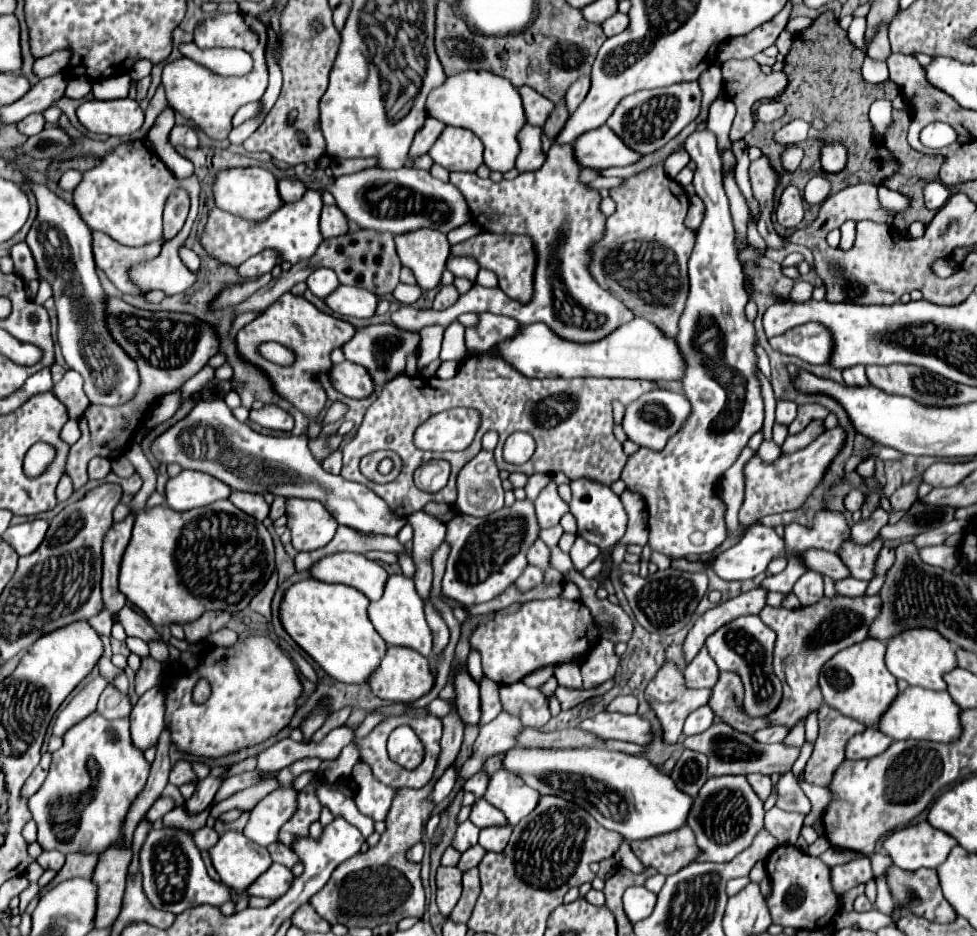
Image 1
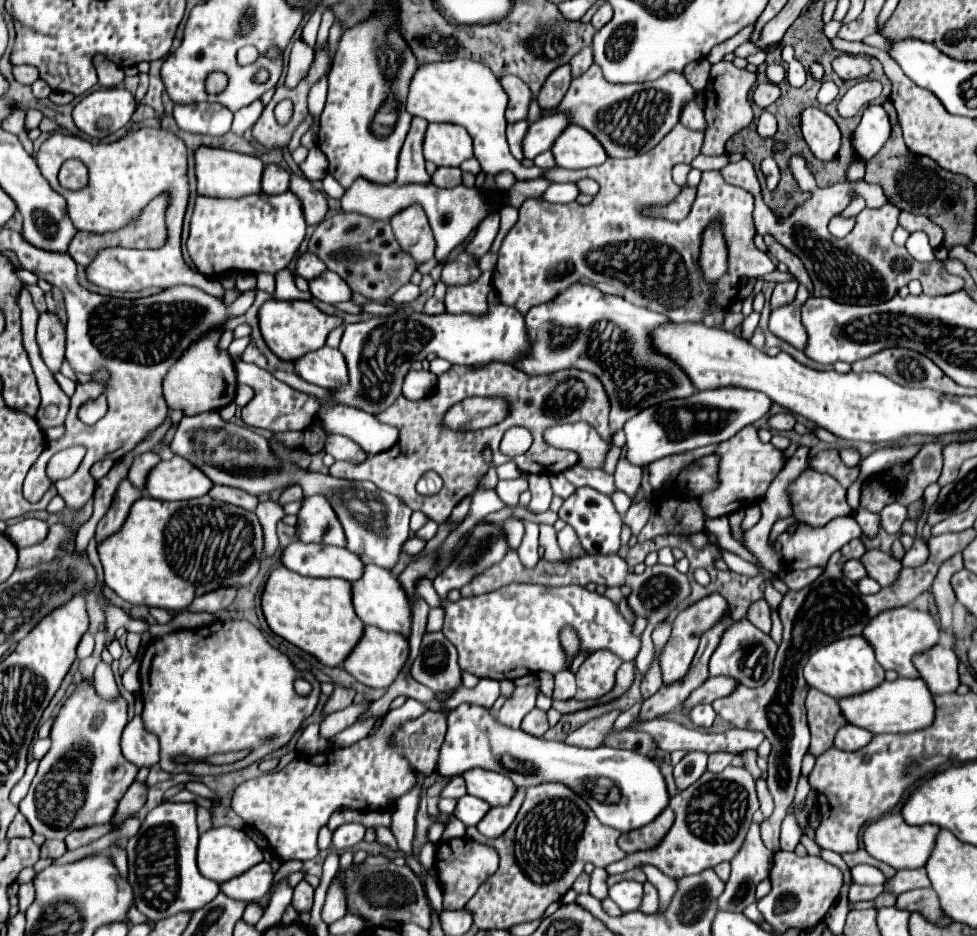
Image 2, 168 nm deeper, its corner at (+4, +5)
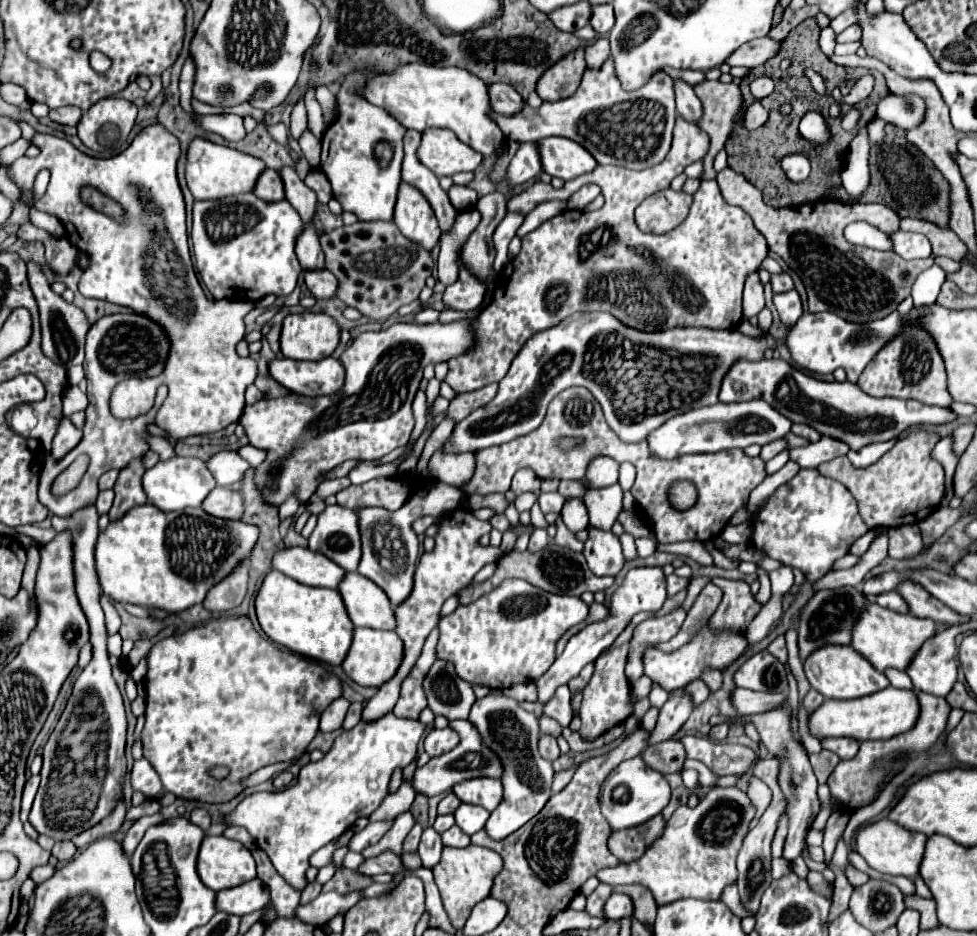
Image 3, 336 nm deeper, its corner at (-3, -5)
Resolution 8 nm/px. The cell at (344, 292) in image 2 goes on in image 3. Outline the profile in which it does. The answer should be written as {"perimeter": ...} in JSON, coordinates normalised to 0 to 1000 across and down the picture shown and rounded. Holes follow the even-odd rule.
{"perimeter":[[[311,288],[311,301],[315,310],[321,314],[323,321],[336,321],[342,318],[342,310],[346,310],[346,299],[338,288]]]}

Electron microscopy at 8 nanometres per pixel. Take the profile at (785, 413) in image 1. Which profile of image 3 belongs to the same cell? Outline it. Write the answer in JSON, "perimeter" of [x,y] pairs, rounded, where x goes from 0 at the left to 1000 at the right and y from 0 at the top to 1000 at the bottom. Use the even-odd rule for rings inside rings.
{"perimeter":[[[813,453],[813,455],[811,455],[811,462],[813,462],[815,466],[821,466],[821,468],[829,470],[829,472],[837,472],[837,468],[839,468],[839,464],[837,464],[833,457],[825,455],[825,453]]]}

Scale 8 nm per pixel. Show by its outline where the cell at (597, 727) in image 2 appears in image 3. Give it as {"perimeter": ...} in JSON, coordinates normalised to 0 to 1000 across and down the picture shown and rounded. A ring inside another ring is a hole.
{"perimeter":[[[588,821],[577,823],[577,825],[569,825],[569,829],[567,829],[567,840],[565,840],[567,848],[575,846],[575,844],[581,840],[581,835],[585,833],[585,827],[588,827]]]}

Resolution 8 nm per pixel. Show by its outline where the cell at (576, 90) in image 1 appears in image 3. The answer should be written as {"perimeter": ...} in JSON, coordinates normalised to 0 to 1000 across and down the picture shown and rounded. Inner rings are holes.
{"perimeter":[[[614,38],[606,49],[600,51],[600,68],[612,73],[612,68],[616,71],[616,66],[624,60],[624,43],[622,38]]]}

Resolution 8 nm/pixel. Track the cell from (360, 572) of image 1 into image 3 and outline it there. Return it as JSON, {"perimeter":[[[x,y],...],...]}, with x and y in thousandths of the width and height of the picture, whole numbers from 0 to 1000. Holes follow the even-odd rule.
{"perimeter":[[[309,583],[285,588],[278,596],[278,607],[287,609],[307,624],[325,628],[344,628],[352,613],[352,609],[348,605],[342,605],[338,596]]]}

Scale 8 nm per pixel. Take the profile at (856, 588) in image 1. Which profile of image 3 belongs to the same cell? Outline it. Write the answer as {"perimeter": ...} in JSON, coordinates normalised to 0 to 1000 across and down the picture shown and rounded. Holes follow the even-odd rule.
{"perimeter":[[[917,630],[907,632],[907,635],[901,635],[901,637],[897,639],[897,645],[905,647],[905,650],[911,650],[911,652],[915,652],[915,654],[921,654],[921,656],[931,654],[931,650],[929,650],[927,641],[925,641]]]}

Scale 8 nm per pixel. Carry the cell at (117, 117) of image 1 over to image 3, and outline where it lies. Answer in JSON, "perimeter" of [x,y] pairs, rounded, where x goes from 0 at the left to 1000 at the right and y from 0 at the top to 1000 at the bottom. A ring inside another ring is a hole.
{"perimeter":[[[104,105],[80,130],[80,147],[92,160],[108,160],[129,152],[141,115],[127,105]]]}

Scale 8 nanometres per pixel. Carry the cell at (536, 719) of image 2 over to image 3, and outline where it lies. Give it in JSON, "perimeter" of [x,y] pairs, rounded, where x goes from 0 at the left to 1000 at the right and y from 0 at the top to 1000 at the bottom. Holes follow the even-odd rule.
{"perimeter":[[[555,784],[555,793],[553,793],[553,806],[555,810],[567,814],[571,808],[573,808],[573,799],[569,795],[569,788],[567,786],[561,786],[561,784]]]}

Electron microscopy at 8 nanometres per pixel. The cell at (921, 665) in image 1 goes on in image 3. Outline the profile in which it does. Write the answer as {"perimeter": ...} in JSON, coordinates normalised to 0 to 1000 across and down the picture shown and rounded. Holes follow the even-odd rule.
{"perimeter":[[[890,645],[884,650],[884,654],[880,654],[880,658],[874,667],[870,690],[878,699],[882,699],[901,718],[905,718],[907,714],[927,716],[927,712],[936,703],[940,690],[944,690],[944,686],[948,686],[958,675],[960,675],[958,665],[950,665],[948,660],[938,660],[931,656],[919,656],[919,654],[903,650],[899,645]]]}

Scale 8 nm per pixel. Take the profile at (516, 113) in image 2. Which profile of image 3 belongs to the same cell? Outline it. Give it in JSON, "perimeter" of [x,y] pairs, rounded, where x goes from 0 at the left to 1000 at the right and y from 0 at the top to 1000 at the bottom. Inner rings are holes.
{"perimeter":[[[502,90],[499,92],[499,105],[502,105],[502,113],[510,120],[510,122],[530,122],[530,118],[534,115],[534,103],[522,94],[522,90]]]}

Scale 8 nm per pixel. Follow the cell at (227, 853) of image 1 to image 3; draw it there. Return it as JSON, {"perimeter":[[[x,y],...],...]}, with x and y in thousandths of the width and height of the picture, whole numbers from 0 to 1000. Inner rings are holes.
{"perimeter":[[[211,893],[207,897],[201,929],[205,940],[219,953],[262,938],[262,921],[258,912],[246,900],[229,893]]]}

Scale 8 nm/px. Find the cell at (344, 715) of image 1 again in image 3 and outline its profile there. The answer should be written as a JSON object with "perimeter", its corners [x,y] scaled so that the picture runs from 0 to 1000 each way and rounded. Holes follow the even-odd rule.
{"perimeter":[[[362,750],[362,752],[358,752],[358,759],[356,759],[356,763],[354,763],[354,769],[352,769],[352,774],[350,774],[350,778],[352,780],[358,780],[358,778],[362,778],[362,774],[366,774],[368,769],[371,769],[371,752],[366,752],[366,750]]]}

